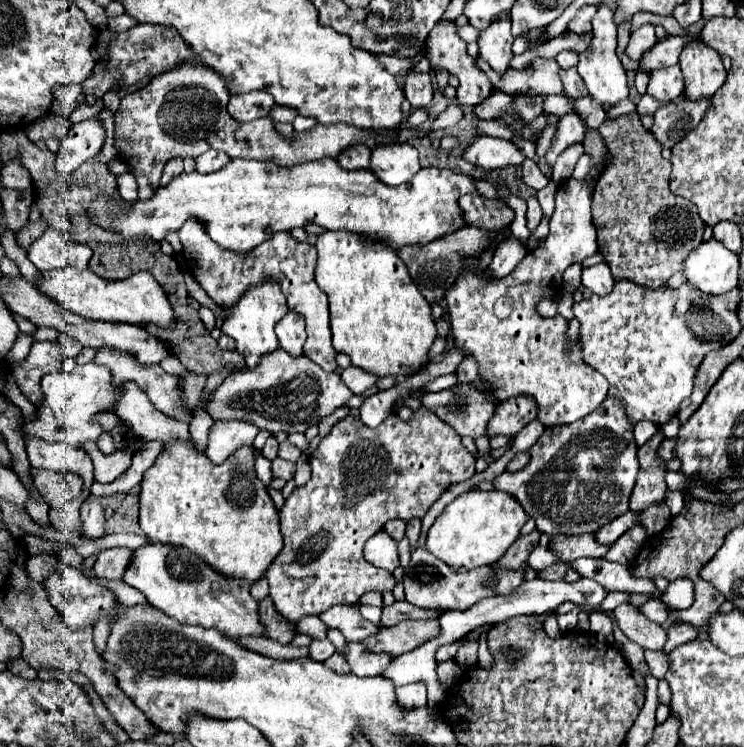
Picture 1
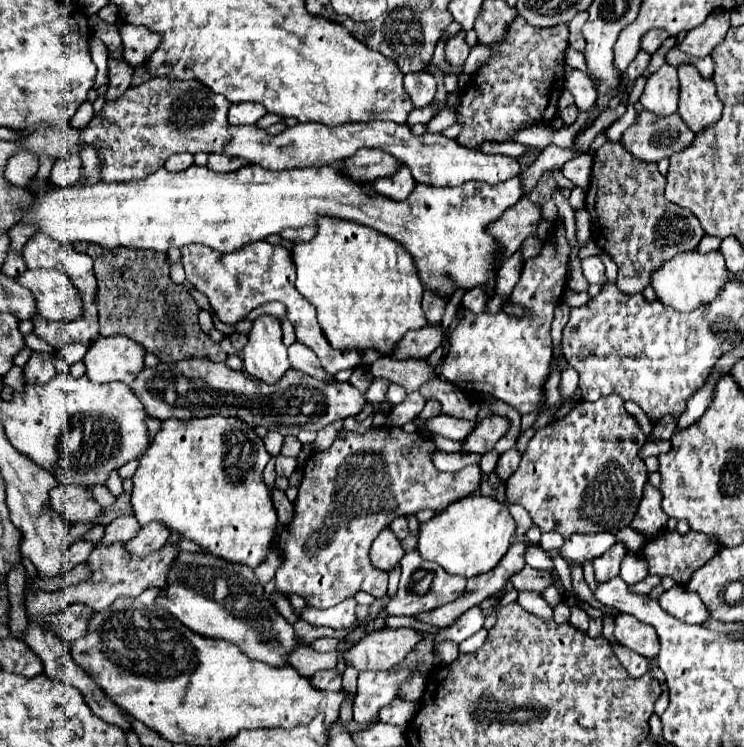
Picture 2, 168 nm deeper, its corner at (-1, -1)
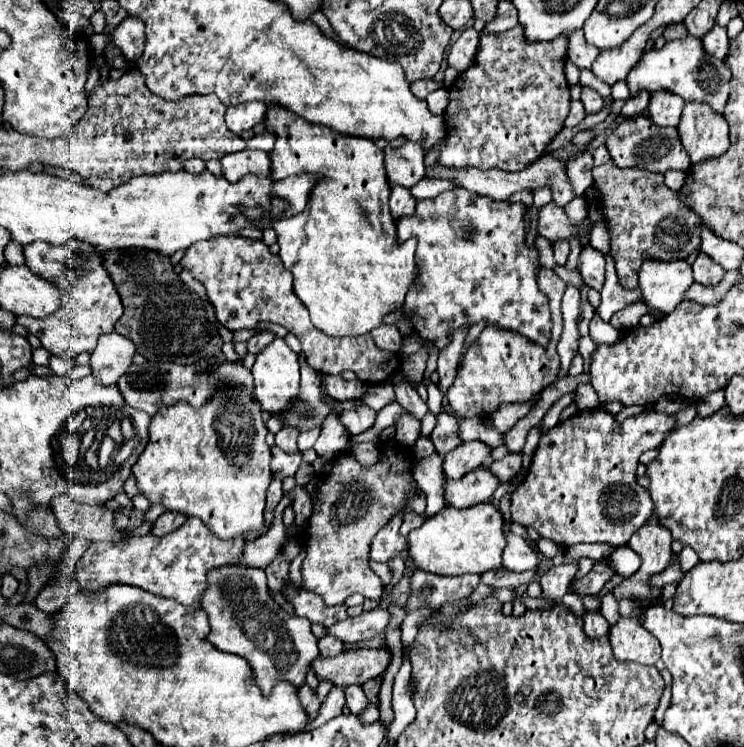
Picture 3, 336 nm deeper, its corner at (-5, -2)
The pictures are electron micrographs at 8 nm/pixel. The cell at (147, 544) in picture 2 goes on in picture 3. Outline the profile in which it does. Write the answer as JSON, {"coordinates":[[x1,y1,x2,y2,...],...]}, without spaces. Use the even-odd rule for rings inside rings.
{"coordinates":[[165,512,157,518,157,522,151,528,151,536,167,536,173,530,177,530,183,522,187,520,187,516,183,514,175,514,175,512]]}

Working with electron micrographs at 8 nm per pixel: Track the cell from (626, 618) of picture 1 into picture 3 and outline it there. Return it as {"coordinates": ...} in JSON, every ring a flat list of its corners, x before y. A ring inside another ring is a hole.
{"coordinates":[[619,618,609,630,609,640,615,658,621,662,655,664,661,658,659,642,655,642,653,634,633,618]]}

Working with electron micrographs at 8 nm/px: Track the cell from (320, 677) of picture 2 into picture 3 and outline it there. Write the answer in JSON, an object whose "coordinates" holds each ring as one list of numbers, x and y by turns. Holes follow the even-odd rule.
{"coordinates":[[303,684,303,686,299,688,299,700,301,700,301,704,305,706,307,714,311,714,311,718,315,718,317,712,319,712,319,706,321,706,321,700,319,700,317,692,313,692,307,684]]}

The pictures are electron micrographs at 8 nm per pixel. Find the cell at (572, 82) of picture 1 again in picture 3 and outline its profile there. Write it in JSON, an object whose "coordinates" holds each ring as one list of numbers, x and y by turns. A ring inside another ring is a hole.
{"coordinates":[[587,86,581,88,581,102,583,102,587,114,599,112,603,108,603,98,599,96,599,92,595,92,593,88,587,88]]}

